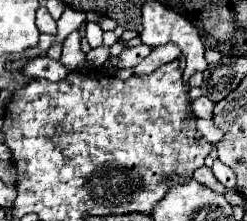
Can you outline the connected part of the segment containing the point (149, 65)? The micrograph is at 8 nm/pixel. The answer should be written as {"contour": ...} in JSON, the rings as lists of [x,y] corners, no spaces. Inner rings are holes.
{"contour":[[[163,44],[163,46],[157,46],[151,50],[151,54],[147,58],[143,58],[135,68],[133,68],[133,74],[135,76],[145,76],[145,74],[151,74],[155,72],[159,66],[167,64],[167,62],[173,62],[175,58],[179,58],[179,48],[177,46],[171,46],[171,44]]]}

